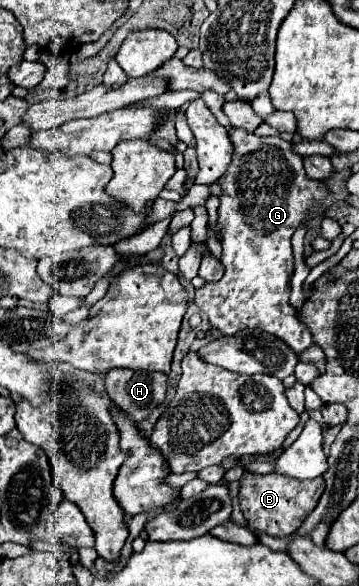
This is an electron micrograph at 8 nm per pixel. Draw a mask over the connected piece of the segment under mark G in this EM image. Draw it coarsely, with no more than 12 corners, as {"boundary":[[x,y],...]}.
{"boundary":[[237,127],[217,229],[193,303],[223,335],[299,355],[291,237],[331,191],[281,137]]}

